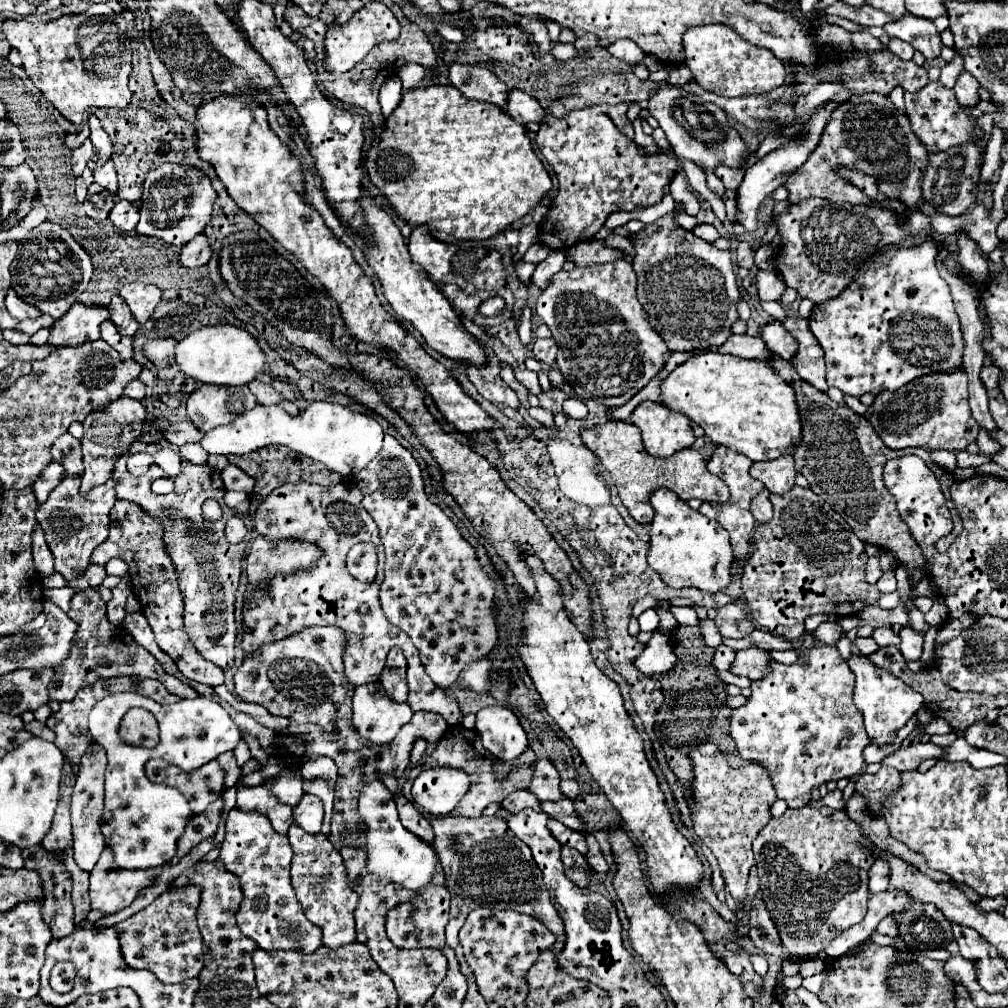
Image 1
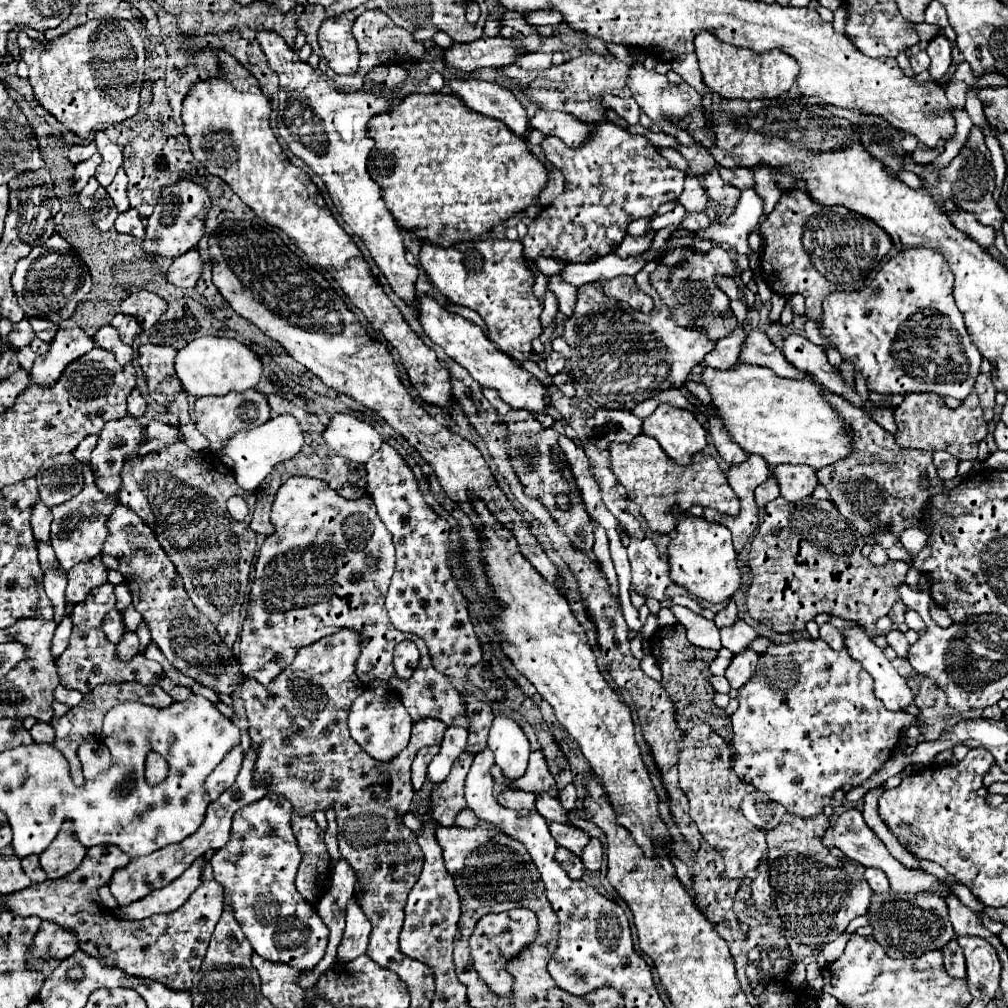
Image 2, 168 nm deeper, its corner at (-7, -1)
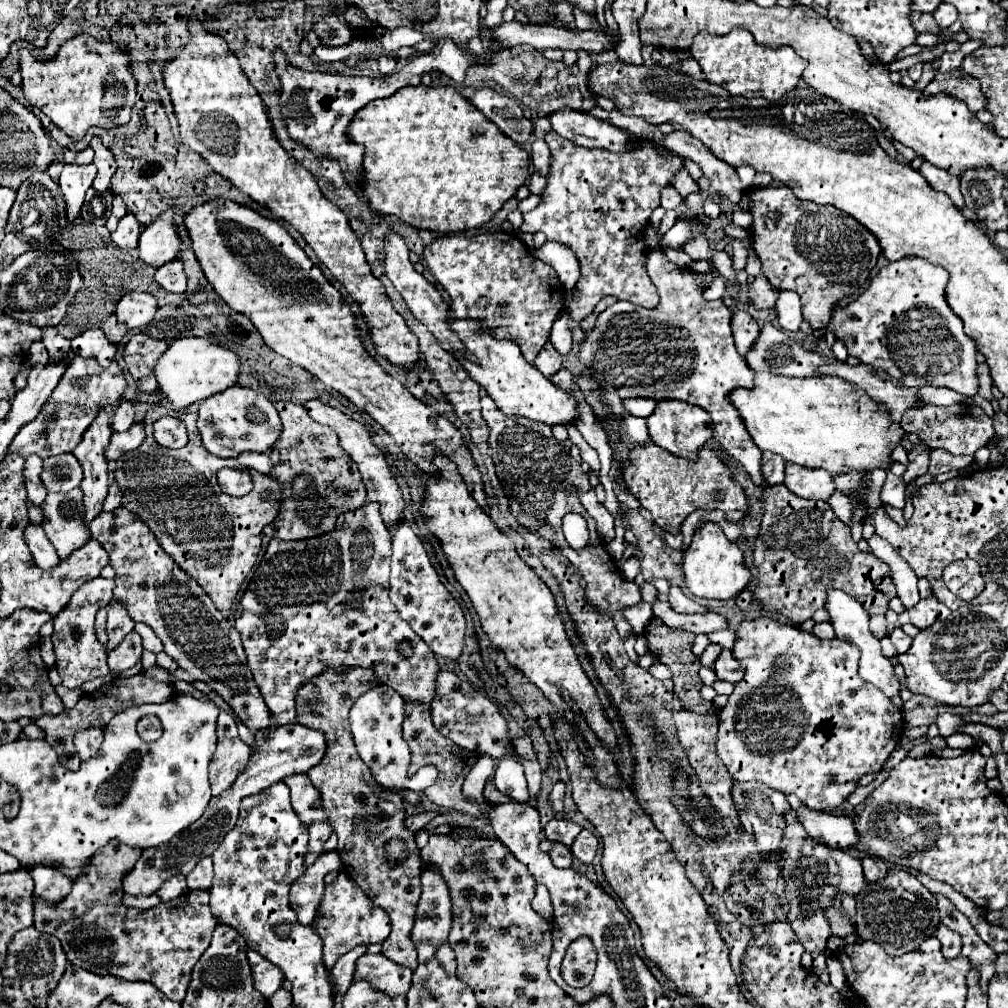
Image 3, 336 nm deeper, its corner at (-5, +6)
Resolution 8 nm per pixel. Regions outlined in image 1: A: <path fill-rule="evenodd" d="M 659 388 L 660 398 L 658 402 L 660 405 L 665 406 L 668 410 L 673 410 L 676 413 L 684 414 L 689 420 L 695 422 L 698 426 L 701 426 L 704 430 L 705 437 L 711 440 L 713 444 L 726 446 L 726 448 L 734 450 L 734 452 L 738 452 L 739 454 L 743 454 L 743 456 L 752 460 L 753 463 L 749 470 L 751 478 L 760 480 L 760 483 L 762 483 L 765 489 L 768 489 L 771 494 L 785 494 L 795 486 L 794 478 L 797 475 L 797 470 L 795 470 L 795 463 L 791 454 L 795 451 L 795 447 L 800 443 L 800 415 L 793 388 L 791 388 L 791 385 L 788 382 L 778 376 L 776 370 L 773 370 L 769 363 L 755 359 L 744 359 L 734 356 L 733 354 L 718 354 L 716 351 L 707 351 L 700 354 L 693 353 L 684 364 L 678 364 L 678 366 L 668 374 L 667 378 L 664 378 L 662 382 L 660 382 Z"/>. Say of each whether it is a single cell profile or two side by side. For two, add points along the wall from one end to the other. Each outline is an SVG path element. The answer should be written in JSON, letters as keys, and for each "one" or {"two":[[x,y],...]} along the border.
{"A":{"two":[[790,455],[783,454],[773,459],[758,460],[753,463]]}}

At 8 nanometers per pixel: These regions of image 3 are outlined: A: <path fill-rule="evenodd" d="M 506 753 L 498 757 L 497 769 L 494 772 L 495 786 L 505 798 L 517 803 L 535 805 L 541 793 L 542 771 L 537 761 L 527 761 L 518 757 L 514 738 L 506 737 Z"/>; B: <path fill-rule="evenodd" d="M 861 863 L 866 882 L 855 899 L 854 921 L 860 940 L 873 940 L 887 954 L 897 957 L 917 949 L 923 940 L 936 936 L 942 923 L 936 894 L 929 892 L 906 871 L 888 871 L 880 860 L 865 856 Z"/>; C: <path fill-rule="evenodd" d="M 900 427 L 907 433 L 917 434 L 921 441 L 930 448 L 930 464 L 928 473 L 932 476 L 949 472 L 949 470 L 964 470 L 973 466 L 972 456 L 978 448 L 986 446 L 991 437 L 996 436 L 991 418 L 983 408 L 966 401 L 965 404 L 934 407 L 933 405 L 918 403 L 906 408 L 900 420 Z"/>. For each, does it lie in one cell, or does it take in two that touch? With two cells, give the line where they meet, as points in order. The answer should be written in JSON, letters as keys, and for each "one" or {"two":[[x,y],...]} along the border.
{"A":{"two":[[522,759],[523,775],[529,794],[528,802]]},"B":{"two":[[888,871],[883,878],[875,882],[866,881]]},"C":{"two":[[930,449],[942,448],[954,454],[969,454],[971,456]]}}

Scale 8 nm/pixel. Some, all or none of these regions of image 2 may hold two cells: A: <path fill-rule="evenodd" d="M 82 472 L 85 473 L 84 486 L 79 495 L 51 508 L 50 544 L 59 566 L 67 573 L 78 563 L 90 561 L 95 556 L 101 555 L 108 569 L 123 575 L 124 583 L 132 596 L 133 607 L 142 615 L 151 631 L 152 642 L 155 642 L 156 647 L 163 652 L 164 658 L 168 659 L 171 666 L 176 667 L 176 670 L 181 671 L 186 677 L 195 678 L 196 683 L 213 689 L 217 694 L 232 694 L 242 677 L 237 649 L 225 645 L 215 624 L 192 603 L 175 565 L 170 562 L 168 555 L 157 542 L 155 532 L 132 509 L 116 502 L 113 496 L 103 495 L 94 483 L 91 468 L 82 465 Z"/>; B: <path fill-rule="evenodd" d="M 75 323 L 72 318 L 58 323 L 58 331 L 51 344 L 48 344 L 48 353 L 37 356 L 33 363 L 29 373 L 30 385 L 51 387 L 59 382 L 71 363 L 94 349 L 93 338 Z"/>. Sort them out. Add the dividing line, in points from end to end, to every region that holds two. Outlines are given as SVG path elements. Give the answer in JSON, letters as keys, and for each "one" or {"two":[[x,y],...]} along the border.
{"A":{"two":[[119,503],[106,519],[107,534],[102,543],[101,554]]},"B":"one"}

